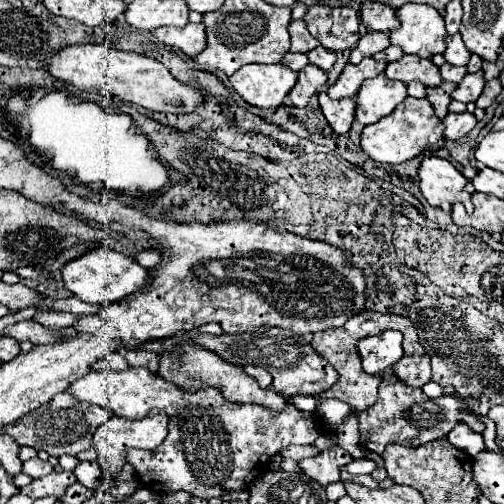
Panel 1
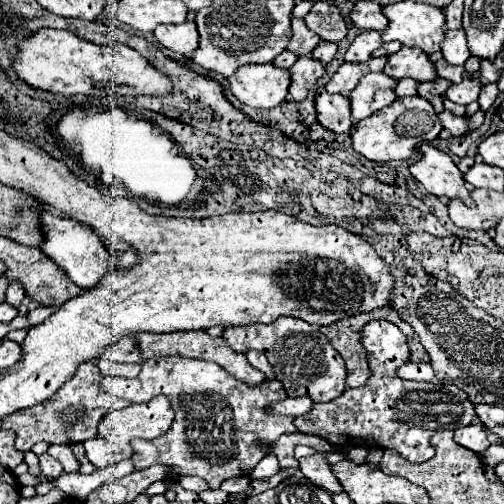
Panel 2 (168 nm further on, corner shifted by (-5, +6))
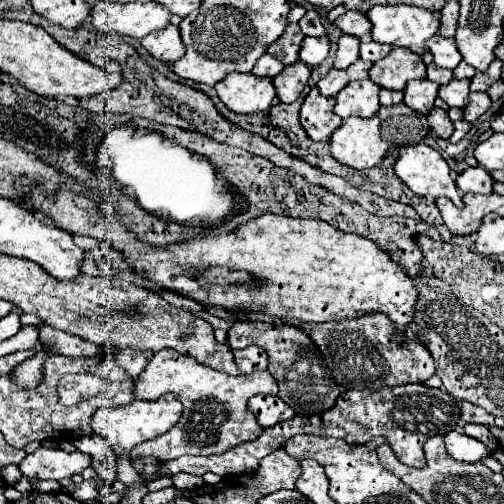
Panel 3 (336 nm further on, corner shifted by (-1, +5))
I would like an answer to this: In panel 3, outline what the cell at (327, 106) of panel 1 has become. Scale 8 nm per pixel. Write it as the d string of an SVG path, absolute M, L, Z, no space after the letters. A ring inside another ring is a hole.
M314 86L300 108L300 124L308 138L328 140L330 134L340 126L342 118L334 114L334 98L326 98Z

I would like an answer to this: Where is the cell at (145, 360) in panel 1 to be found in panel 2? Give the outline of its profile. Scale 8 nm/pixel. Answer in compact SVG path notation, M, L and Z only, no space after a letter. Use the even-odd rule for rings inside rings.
M120 337L120 341L116 341L114 345L110 345L106 349L106 353L102 355L102 359L112 359L112 361L122 361L122 363L140 363L140 349L136 345L134 339L128 337Z

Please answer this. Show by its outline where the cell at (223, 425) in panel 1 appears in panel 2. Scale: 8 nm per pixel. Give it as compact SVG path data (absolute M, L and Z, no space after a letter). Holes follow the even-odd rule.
M156 357L142 363L140 375L134 379L124 377L102 377L102 389L106 389L110 395L128 399L130 403L146 403L148 399L154 399L156 395L166 395L172 403L172 409L176 413L170 429L153 440L135 438L131 441L134 455L132 463L136 469L146 469L154 463L162 463L170 467L170 473L166 477L172 481L178 481L184 475L198 475L208 483L208 489L218 489L222 481L250 475L250 471L256 467L256 463L272 451L274 441L284 433L298 433L294 425L294 417L282 417L268 411L268 407L276 401L284 401L286 393L280 381L264 381L260 385L246 385L238 379L234 379L230 373L226 373L220 365L200 361L200 359L184 359L184 357ZM256 441L268 441L268 447L260 449Z

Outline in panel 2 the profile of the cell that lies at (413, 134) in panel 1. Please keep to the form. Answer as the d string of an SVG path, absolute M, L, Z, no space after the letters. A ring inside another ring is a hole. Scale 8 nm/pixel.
M414 95L396 99L386 109L380 109L380 113L374 113L372 117L358 121L352 131L352 145L360 155L364 155L370 161L392 161L392 159L416 161L420 157L418 145L422 145L424 141L434 141L440 131L442 125L430 101L424 101L424 97Z

